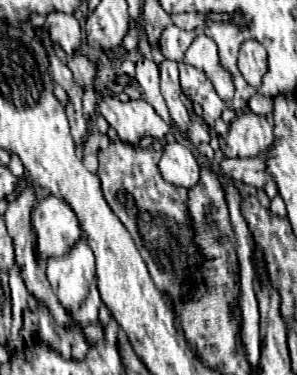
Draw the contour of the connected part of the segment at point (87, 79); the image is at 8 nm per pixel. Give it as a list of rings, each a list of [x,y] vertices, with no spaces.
[[[74,54],[68,58],[68,68],[72,70],[76,82],[82,86],[82,88],[88,88],[94,84],[94,76],[96,76],[96,70],[94,70],[94,64],[82,56],[82,54]]]

